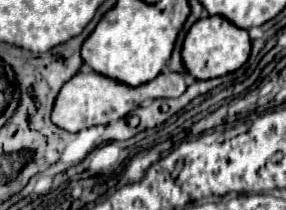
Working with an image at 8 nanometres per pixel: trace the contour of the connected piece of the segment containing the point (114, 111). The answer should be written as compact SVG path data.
M84 63L80 71L70 79L70 83L66 83L62 87L60 95L56 97L54 111L52 111L52 121L58 127L76 133L76 131L86 129L86 127L108 125L112 121L118 121L118 119L126 117L134 107L138 107L146 99L180 97L184 91L186 91L186 83L184 83L184 77L180 73L164 71L154 81L150 81L146 85L130 87L126 83L120 83L116 79L110 79L106 75L96 73L90 66Z

